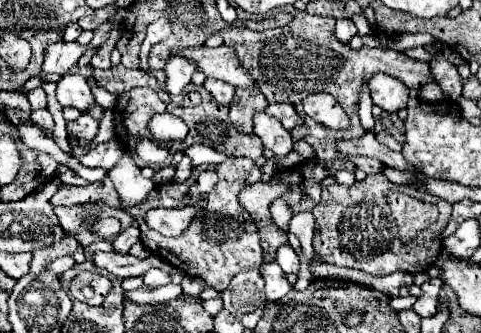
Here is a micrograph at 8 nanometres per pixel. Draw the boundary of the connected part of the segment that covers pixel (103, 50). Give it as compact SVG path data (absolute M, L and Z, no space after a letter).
M116 25L116 29L112 29L108 41L106 41L102 47L98 47L98 51L92 55L90 65L92 65L92 67L98 67L98 69L110 67L110 53L112 53L112 49L116 47L118 39L120 39L120 27Z

